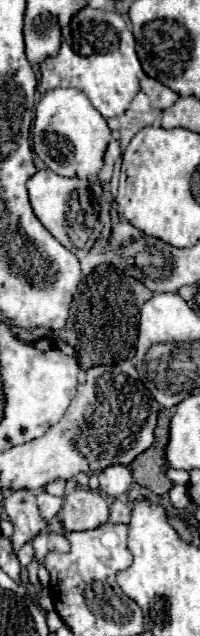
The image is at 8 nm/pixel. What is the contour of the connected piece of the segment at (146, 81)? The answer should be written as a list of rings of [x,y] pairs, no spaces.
[[[145,76],[141,80],[141,90],[149,96],[151,106],[159,108],[159,110],[165,110],[165,108],[173,106],[177,102],[177,98],[179,98],[177,92],[173,92],[171,88],[167,88],[165,84],[161,84],[161,82],[157,82],[157,80],[149,78],[149,76]]]

